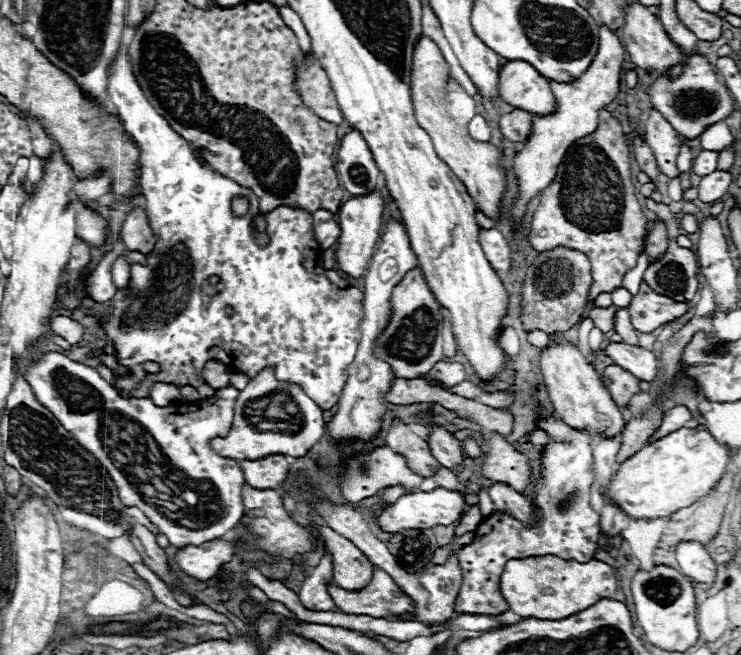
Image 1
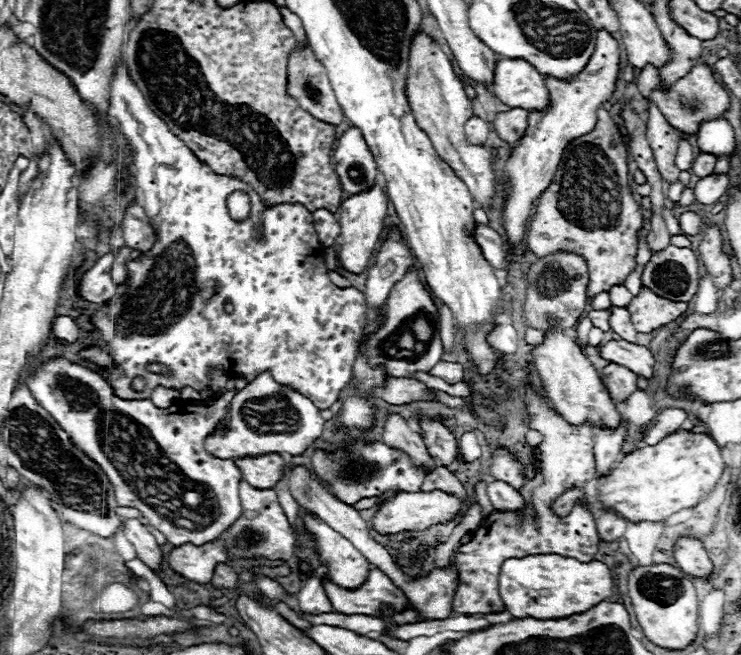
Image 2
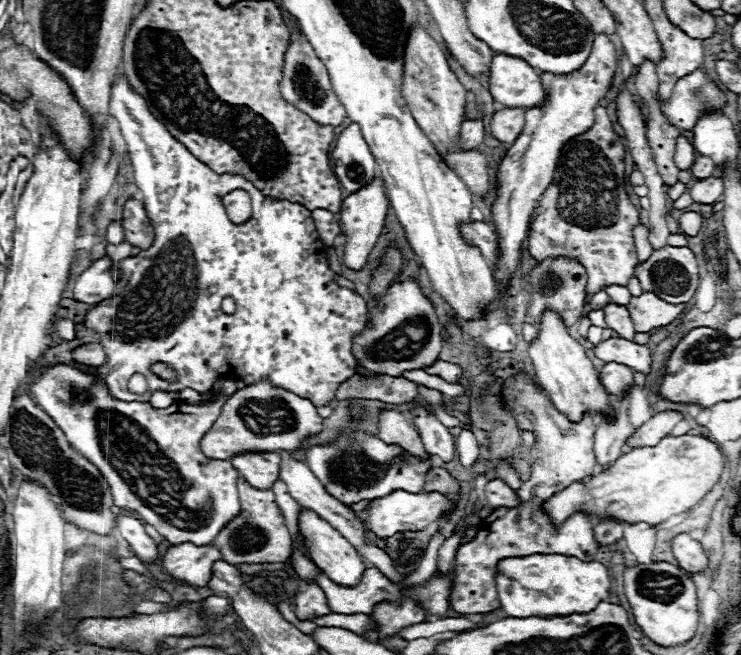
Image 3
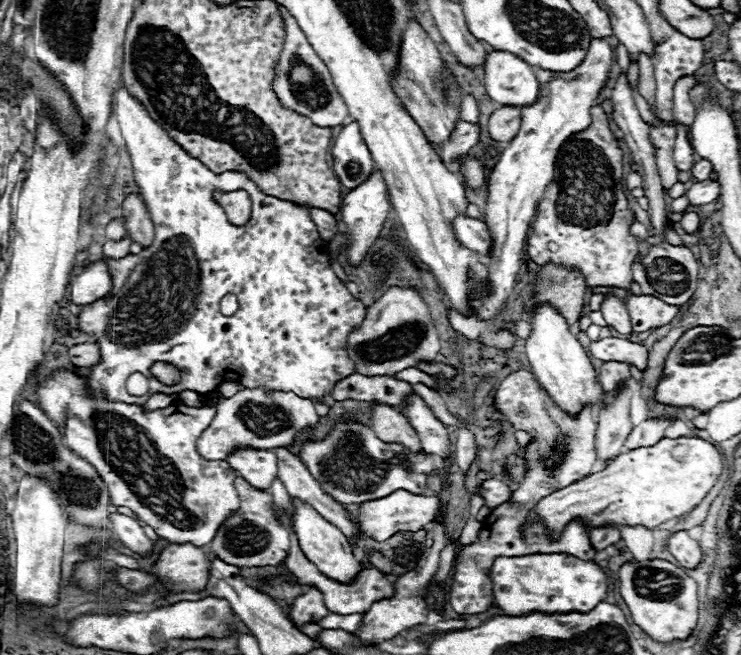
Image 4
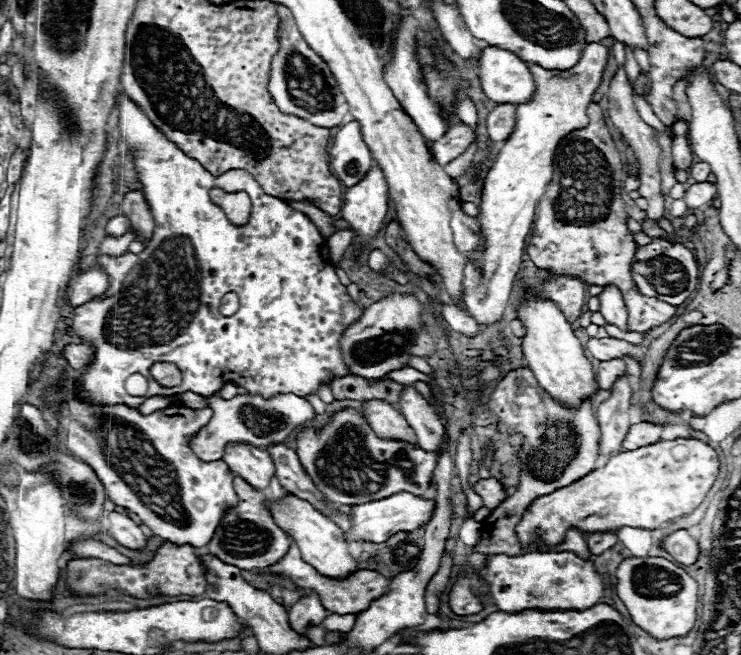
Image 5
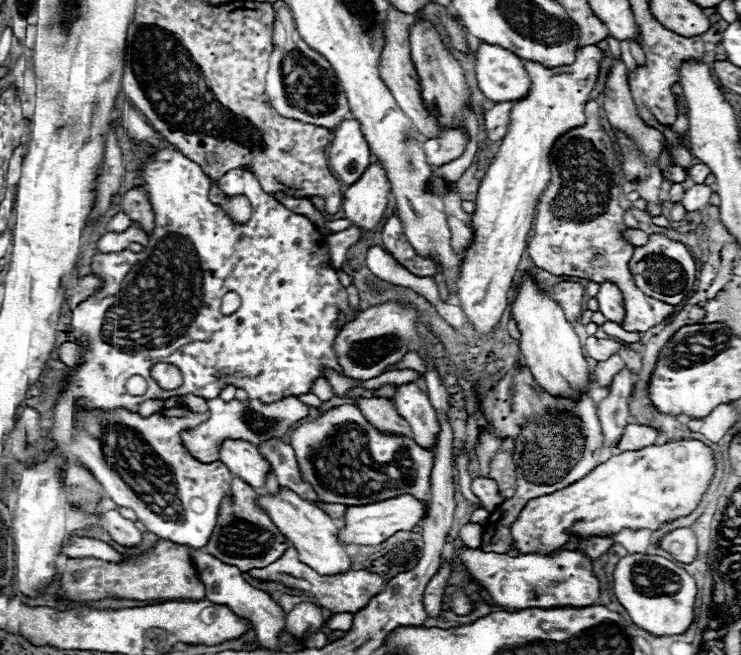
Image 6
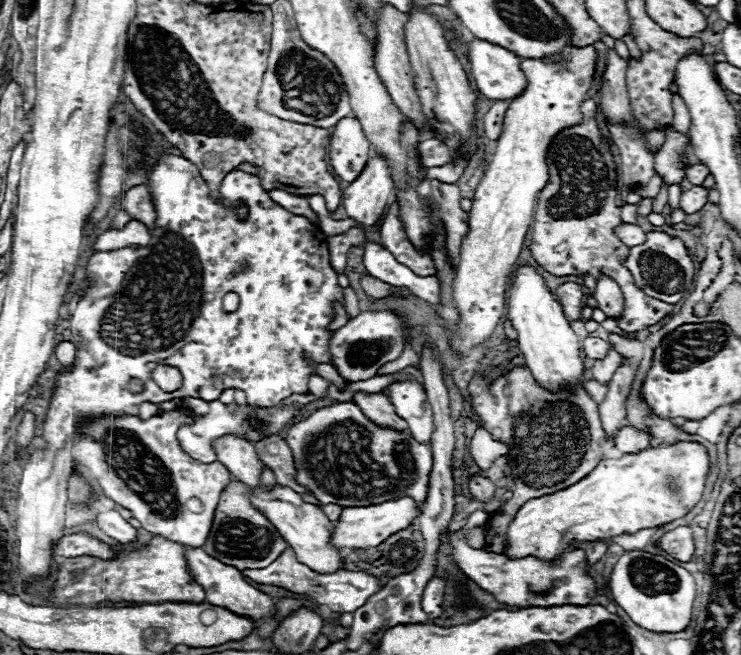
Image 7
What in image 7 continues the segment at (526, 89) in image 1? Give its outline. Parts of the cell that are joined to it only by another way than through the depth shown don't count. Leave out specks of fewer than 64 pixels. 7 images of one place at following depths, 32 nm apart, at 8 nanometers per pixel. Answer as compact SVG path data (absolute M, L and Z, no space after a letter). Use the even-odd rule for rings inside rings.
M474 40L468 44L468 58L472 64L472 74L476 80L478 90L490 98L490 100L512 100L520 96L526 90L526 76L520 68L520 58L512 54L510 50L504 50L502 46L484 42L484 40Z

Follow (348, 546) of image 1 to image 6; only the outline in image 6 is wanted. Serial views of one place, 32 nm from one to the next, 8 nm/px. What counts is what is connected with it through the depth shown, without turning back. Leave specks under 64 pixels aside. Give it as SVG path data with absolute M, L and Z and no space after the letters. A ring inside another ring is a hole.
M286 488L274 498L262 496L258 504L268 512L268 516L278 526L278 530L296 546L296 550L300 554L300 560L304 564L312 566L318 574L334 576L334 574L342 574L342 572L352 570L352 560L346 554L346 546L338 542L336 522L332 518L328 518L318 506L302 500L298 494L294 494Z

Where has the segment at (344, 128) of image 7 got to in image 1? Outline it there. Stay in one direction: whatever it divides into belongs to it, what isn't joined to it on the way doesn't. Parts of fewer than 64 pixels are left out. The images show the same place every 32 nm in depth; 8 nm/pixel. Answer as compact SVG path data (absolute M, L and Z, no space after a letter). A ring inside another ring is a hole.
M350 130L334 156L334 168L338 178L352 196L364 196L376 190L378 184L378 166L372 158L372 152L358 130Z

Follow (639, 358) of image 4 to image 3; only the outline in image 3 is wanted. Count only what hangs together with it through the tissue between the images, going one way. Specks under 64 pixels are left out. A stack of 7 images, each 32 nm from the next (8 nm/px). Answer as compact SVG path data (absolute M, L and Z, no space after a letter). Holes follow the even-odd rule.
M610 338L594 346L594 352L604 362L620 362L636 372L650 374L652 352L648 346L640 346L636 342L624 338Z

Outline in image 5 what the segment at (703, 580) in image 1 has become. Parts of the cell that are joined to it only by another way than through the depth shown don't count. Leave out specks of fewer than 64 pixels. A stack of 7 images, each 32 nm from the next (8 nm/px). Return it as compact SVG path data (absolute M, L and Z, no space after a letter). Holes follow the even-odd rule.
M676 530L664 540L664 548L682 564L692 566L700 556L698 542L688 534L688 530Z

